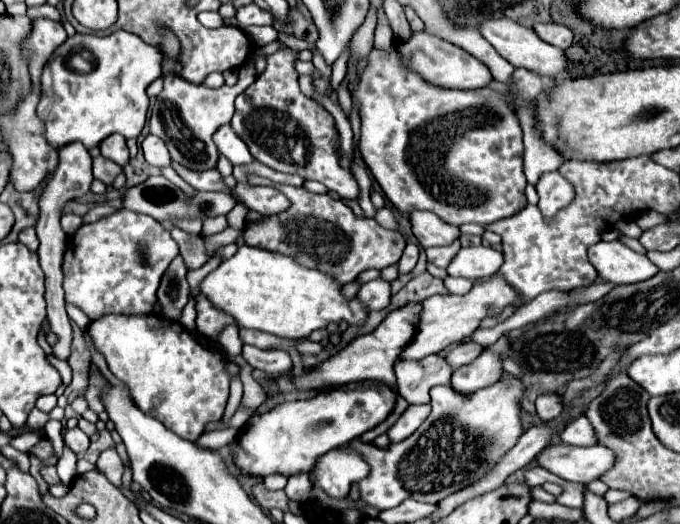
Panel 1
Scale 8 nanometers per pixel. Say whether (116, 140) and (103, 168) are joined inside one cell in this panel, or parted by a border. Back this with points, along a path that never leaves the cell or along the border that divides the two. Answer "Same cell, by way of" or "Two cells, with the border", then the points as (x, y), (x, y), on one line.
Two cells, with the border (101, 154), (104, 157), (106, 157), (106, 159), (110, 159), (110, 161), (113, 161), (114, 163), (123, 166)

